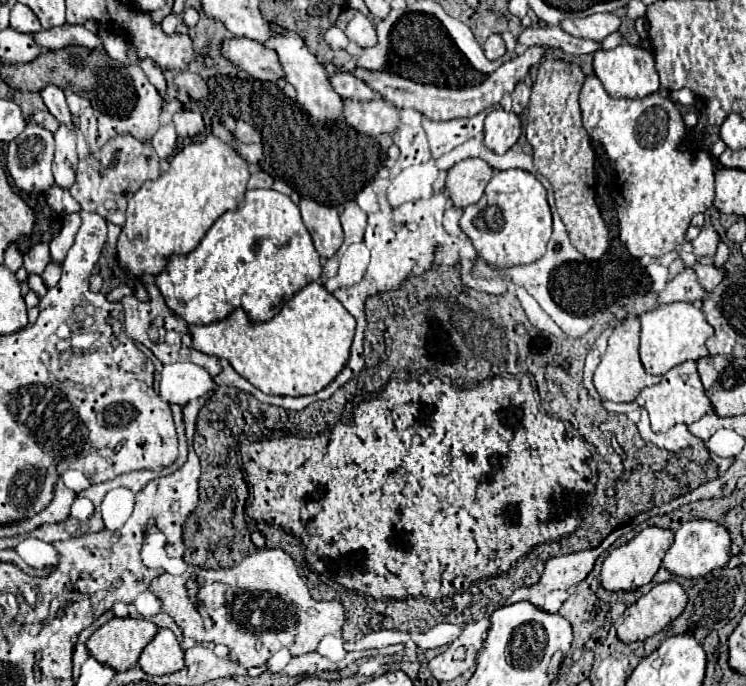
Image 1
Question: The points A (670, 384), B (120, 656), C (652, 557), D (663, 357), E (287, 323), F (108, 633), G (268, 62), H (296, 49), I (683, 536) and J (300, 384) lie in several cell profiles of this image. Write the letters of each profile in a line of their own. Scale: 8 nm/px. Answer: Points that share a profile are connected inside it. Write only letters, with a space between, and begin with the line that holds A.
A
B F
C
D
E J
G
H
I

